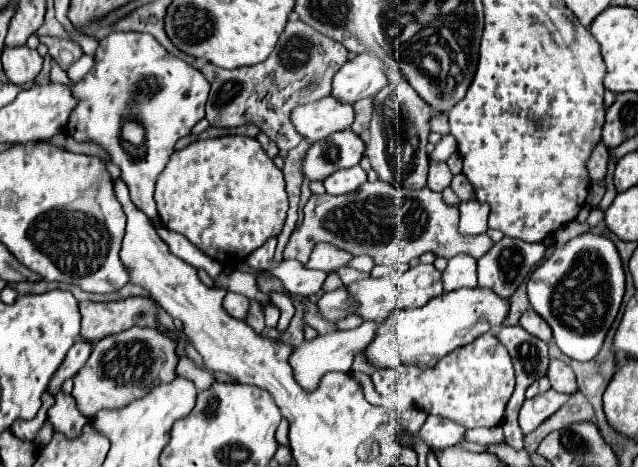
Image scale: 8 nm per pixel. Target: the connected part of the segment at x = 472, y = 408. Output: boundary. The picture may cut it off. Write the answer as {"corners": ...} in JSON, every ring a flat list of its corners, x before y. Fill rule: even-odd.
{"corners":[[492,332,482,334,476,338,476,342,460,350,454,350,432,370,404,366,398,380,408,381,408,384,404,384,404,390,414,400,416,408,424,410,426,414,436,414,452,422,460,422,466,428,498,426,516,386,512,358,506,346,502,346,502,342,498,342]]}

